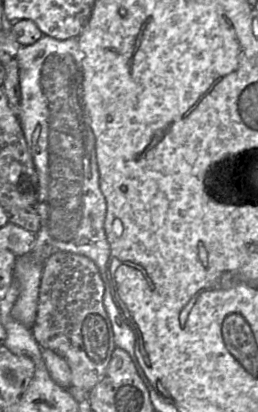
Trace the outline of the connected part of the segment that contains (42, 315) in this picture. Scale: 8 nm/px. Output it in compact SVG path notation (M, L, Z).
M57 252L43 264L40 279L37 313L31 329L42 349L49 349L63 357L71 372L72 386L86 392L103 378L116 347L112 324L103 304L104 284L95 263L89 258L70 252Z

